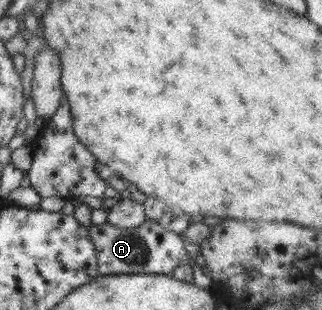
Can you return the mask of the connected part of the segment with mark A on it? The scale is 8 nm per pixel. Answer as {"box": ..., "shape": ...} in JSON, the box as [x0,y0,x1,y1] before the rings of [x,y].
{"box":[89,220,213,290],"shape":[[[146,220],[138,227],[120,229],[106,221],[102,225],[92,224],[89,227],[97,253],[98,272],[102,276],[122,276],[125,274],[162,274],[171,275],[176,266],[190,262],[193,267],[194,283],[200,289],[208,290],[213,285],[210,277],[206,277],[201,267],[189,259],[189,255],[181,234],[174,233],[159,223]]]}

